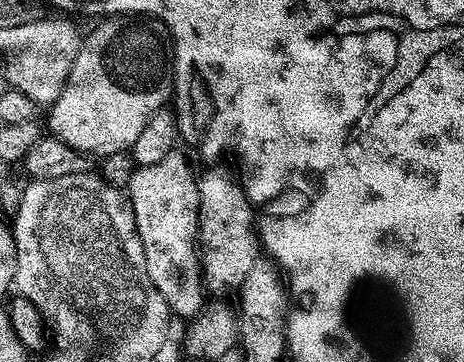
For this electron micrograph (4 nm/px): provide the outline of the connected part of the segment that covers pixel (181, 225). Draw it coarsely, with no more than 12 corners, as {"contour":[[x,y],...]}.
{"contour":[[173,150],[128,199],[175,317],[202,311],[198,181]]}

